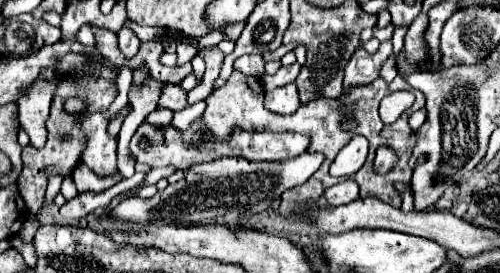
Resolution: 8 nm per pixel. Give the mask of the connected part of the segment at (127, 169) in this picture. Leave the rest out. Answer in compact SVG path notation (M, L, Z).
M148 81L144 87L140 87L140 89L138 87L130 87L130 91L128 91L128 99L132 103L132 111L124 119L120 135L118 135L118 169L120 169L120 173L124 177L132 177L134 175L134 163L126 161L128 143L132 139L132 135L136 133L136 129L142 125L144 117L156 109L160 87L162 87L160 81Z

